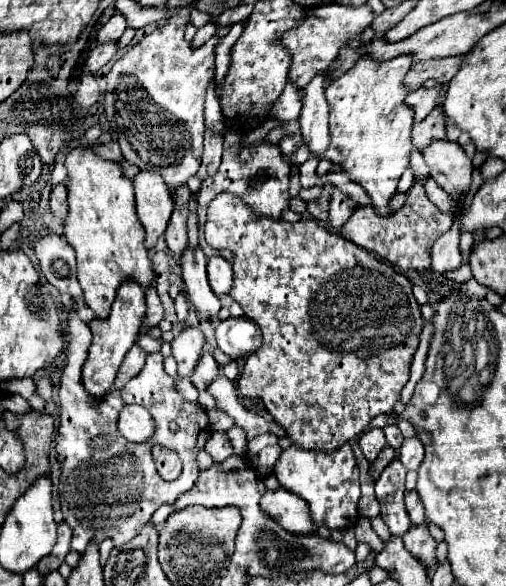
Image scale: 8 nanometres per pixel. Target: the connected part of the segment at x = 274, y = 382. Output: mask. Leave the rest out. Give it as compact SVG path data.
M219 193L211 205L209 205L209 213L207 213L207 223L205 223L205 239L213 249L229 249L233 251L233 273L235 273L235 281L233 281L233 289L231 289L231 297L243 307L245 317L253 319L263 335L263 345L245 359L245 367L243 373L237 379L237 389L241 395L245 397L257 397L265 403L267 411L271 413L271 417L287 431L287 437L305 449L313 449L313 451L335 451L339 447L343 447L347 441L357 439L371 423L373 417L377 415L391 415L395 403L401 399L401 389L405 387L405 383L409 381L409 369L411 369L411 361L413 361L413 353L419 345L419 335L423 329L423 317L421 317L421 307L415 301L413 289L411 289L411 281L407 275L395 271L391 265L383 263L381 259L377 259L375 255L371 255L369 251L365 251L363 247L339 237L337 233L331 233L329 229L325 229L319 221L315 219L301 219L297 223L289 223L285 219L267 219L267 217L255 217L253 211L249 209L247 203L243 203L239 197L231 195L231 193Z

